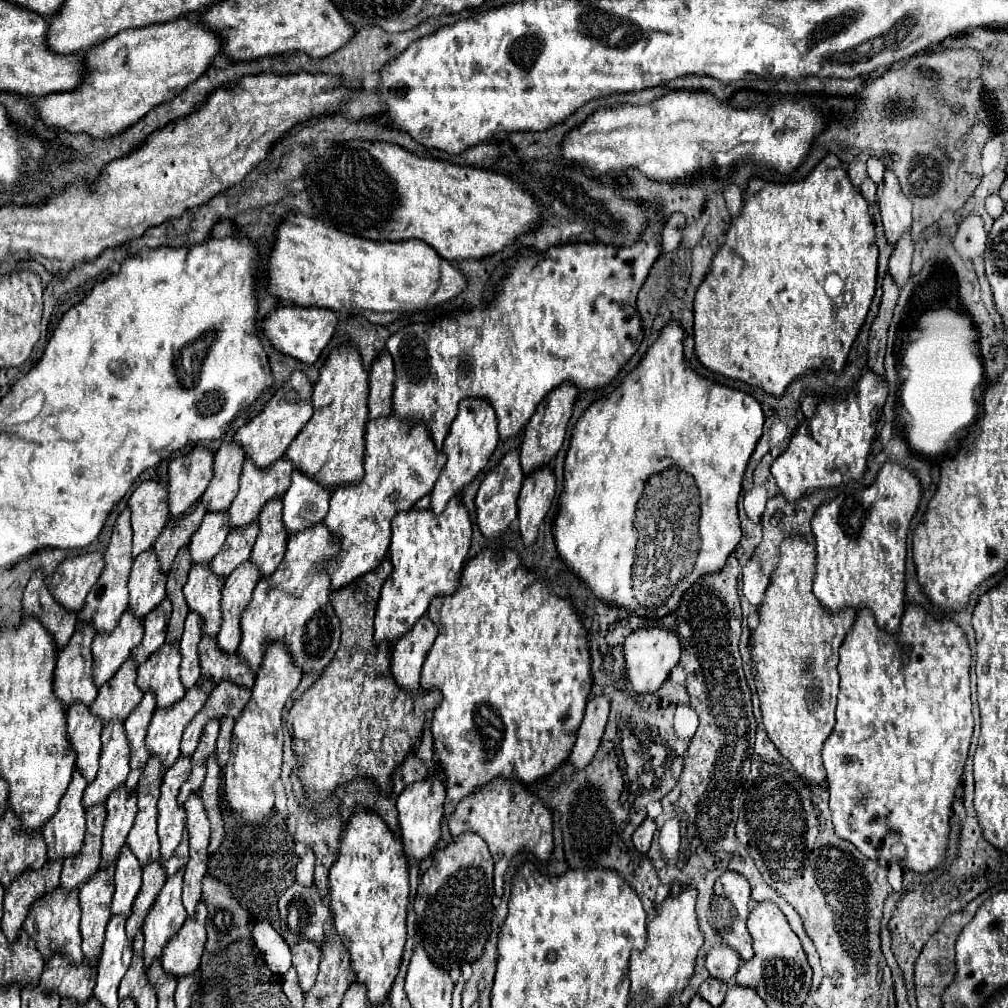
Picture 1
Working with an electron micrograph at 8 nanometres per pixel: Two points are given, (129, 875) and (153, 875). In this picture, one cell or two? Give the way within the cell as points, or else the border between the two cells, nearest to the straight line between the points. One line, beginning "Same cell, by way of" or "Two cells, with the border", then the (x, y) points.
Two cells, with the border (126, 920), (129, 919), (129, 917), (131, 916), (135, 899), (138, 897), (139, 891), (142, 887), (142, 868)

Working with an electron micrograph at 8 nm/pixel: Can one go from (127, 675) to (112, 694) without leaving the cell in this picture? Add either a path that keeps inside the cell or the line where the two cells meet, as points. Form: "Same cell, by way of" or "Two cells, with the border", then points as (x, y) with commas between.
Same cell, by way of (121, 686)

